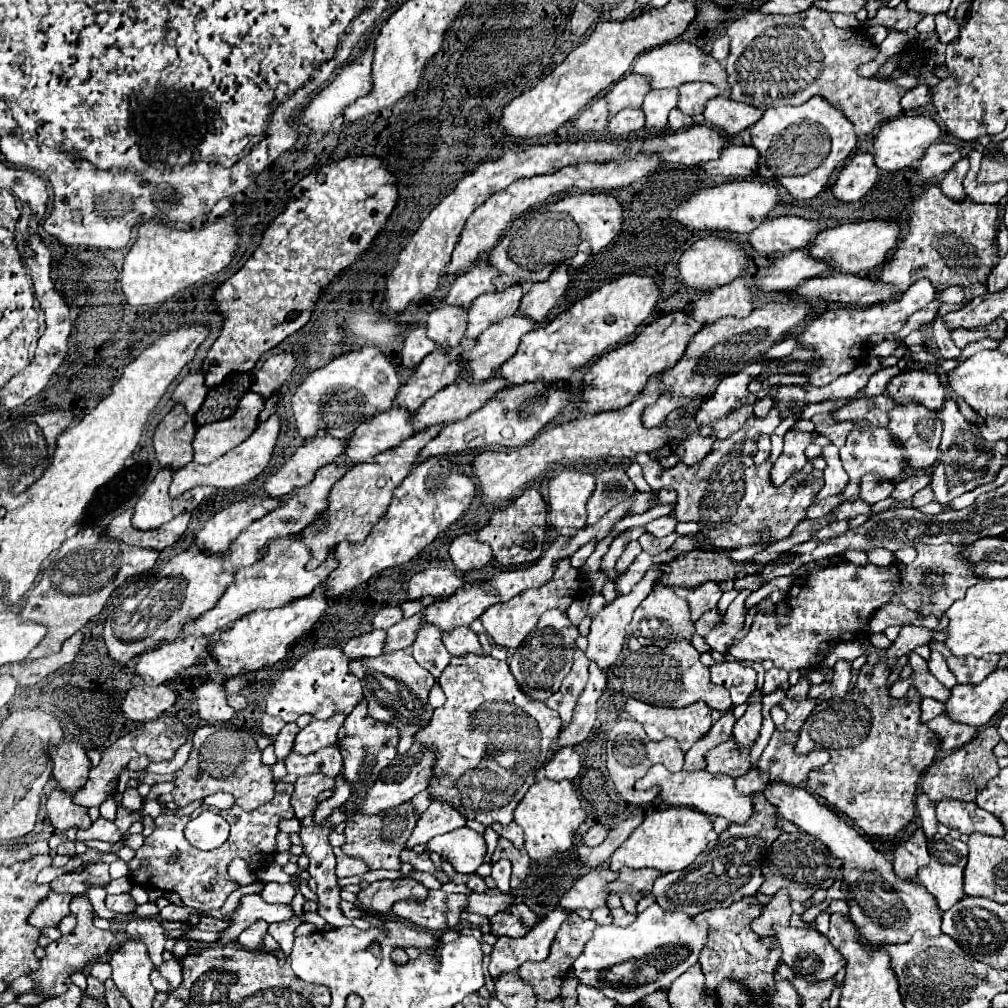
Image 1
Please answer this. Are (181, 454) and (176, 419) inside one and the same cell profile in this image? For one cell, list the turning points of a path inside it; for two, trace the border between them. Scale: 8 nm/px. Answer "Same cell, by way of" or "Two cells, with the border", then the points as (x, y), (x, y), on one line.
Same cell, by way of (167, 435)

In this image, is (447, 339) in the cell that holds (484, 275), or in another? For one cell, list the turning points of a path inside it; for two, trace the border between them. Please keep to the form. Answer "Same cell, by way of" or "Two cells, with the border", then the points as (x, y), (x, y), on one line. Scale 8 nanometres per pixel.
Two cells, with the border (442, 297), (444, 301), (447, 302), (447, 304), (463, 305), (464, 307), (468, 307)

